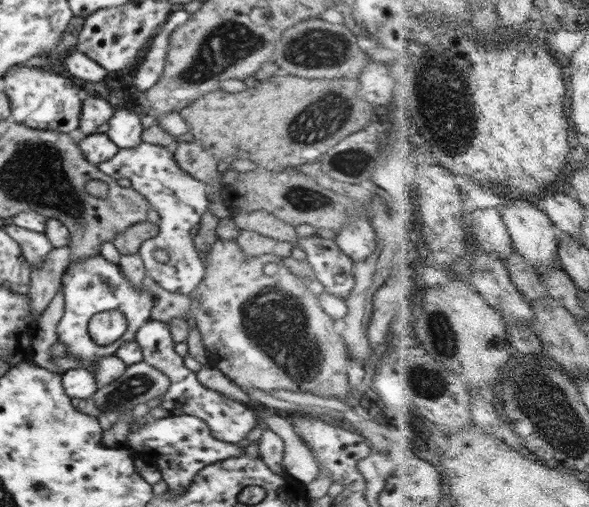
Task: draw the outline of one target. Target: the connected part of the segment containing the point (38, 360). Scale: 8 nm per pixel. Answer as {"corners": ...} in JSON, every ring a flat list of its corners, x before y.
{"corners":[[61,286,43,314,39,318,39,324,34,333,33,350,34,362,37,366,47,368,49,372,55,372,59,376,63,376,65,370,58,368,53,362,53,354,51,354,51,346,57,342,57,324,64,313,64,289]]}

